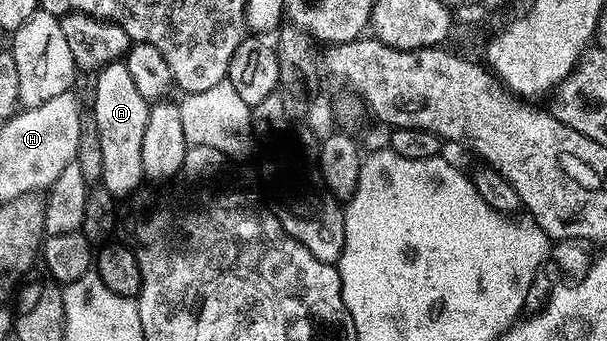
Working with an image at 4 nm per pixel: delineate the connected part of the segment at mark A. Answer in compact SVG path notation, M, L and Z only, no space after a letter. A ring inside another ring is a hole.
M126 62L110 63L94 76L95 124L93 130L101 141L101 187L112 199L122 201L145 183L141 165L141 144L145 141L145 125L149 125L149 100L137 93L137 85Z

